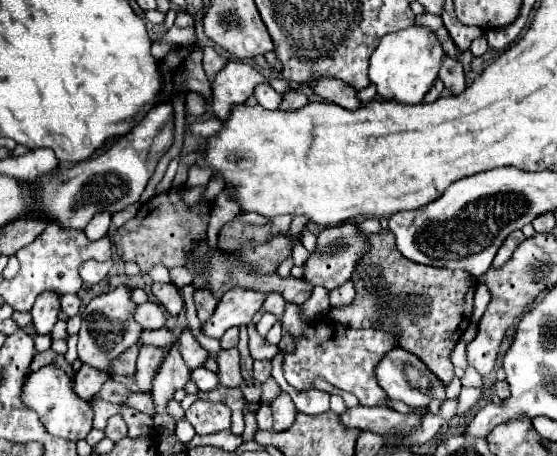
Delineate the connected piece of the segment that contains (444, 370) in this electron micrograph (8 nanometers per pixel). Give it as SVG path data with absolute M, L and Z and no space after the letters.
M390 230L366 236L372 250L362 258L362 262L358 262L358 268L352 274L356 298L352 304L336 308L336 320L352 328L382 326L382 330L398 330L400 346L416 354L442 382L448 384L454 378L450 350L470 324L476 278L462 270L410 262L398 254Z

